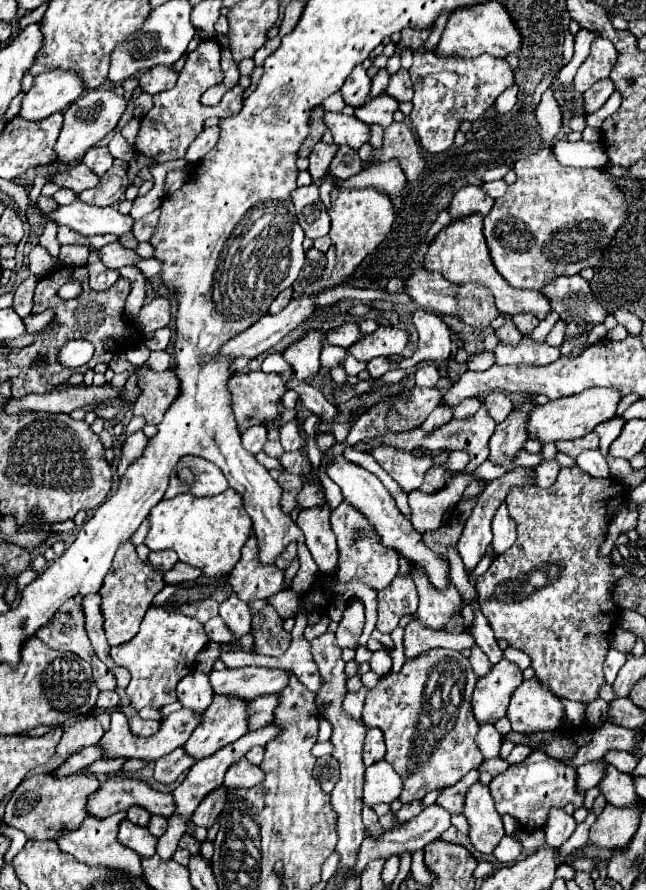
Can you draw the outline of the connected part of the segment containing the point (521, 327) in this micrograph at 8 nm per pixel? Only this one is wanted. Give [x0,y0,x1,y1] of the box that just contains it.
[513,314,539,334]

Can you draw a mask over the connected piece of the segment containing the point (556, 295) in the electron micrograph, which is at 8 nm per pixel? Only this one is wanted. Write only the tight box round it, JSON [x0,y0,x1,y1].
[541,274,607,324]

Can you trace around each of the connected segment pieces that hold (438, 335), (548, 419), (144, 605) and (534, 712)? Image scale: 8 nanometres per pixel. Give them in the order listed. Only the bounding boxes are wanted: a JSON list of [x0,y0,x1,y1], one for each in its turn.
[[412,310,451,362],[523,388,621,444],[99,542,165,646],[507,678,565,732]]

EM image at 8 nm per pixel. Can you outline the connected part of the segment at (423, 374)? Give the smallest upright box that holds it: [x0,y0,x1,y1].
[415,364,439,388]

